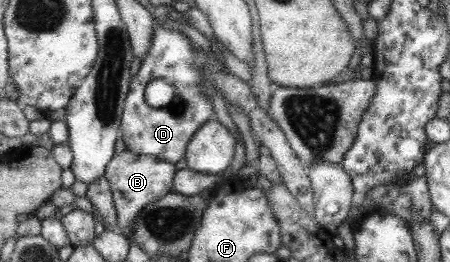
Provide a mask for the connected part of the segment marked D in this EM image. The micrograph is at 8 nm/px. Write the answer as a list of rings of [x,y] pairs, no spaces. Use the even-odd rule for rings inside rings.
[[[154,23],[154,37],[146,59],[138,64],[133,75],[132,90],[125,103],[124,121],[121,126],[126,149],[140,155],[151,155],[159,160],[176,164],[186,158],[189,142],[196,131],[213,115],[211,101],[205,93],[201,73],[193,59],[189,39],[181,32]],[[155,79],[164,79],[175,89],[174,99],[168,105],[153,108],[145,100],[147,85]]]

